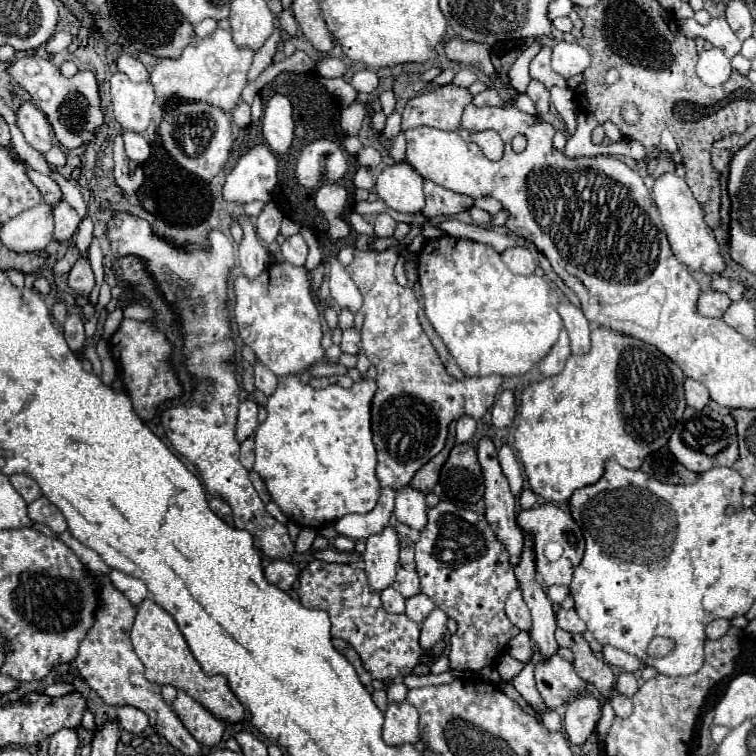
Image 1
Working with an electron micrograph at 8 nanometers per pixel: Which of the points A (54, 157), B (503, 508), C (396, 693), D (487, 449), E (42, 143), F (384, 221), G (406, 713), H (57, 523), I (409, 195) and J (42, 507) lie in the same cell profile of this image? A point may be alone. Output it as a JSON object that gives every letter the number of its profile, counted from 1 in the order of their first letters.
{"A":1,"B":2,"C":3,"D":2,"E":4,"F":5,"G":6,"H":7,"I":8,"J":7}

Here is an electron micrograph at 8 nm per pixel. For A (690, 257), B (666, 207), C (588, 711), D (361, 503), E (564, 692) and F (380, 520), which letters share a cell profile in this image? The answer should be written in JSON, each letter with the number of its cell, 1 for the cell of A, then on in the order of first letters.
{"A":1,"B":1,"C":2,"D":3,"E":4,"F":5}

